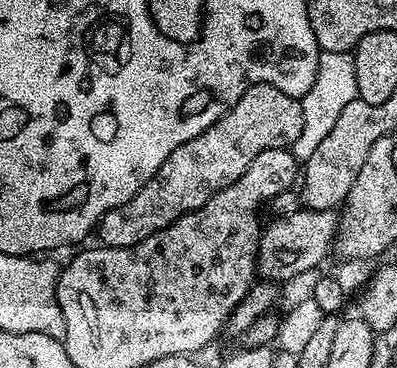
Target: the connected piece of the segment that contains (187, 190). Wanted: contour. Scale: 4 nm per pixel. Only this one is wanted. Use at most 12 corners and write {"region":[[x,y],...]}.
{"region":[[253,85],[97,228],[132,247],[204,207],[257,153],[301,137],[303,104]]}

